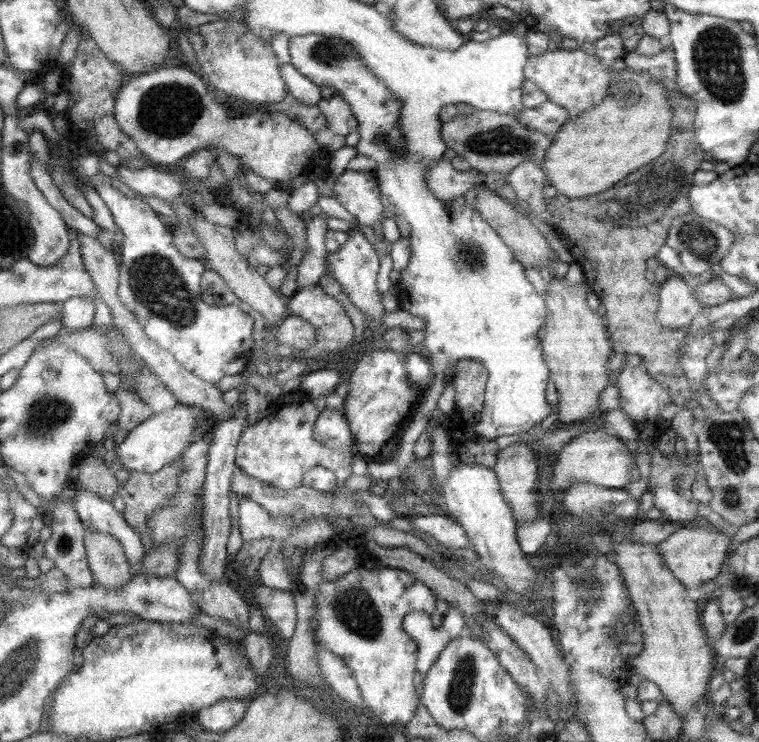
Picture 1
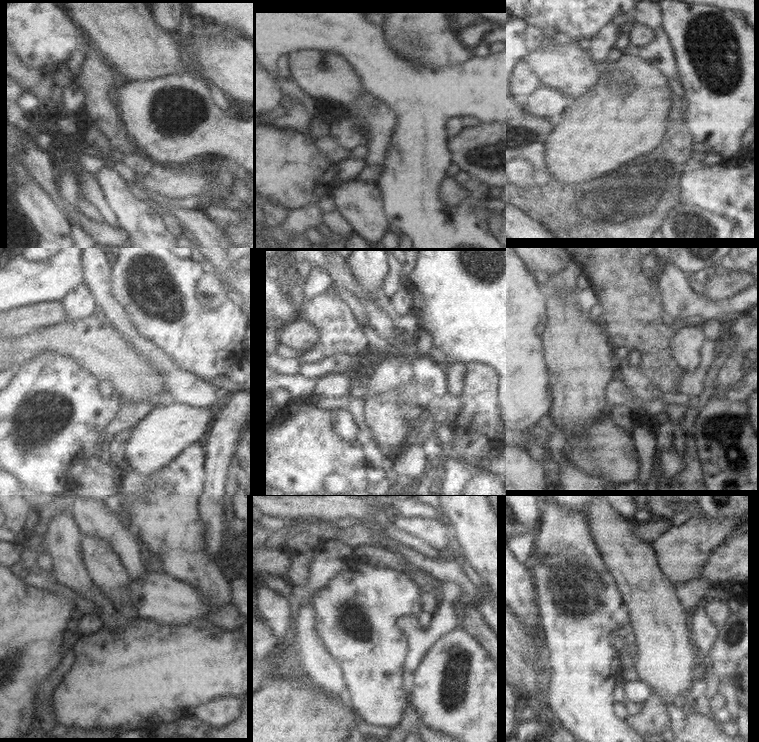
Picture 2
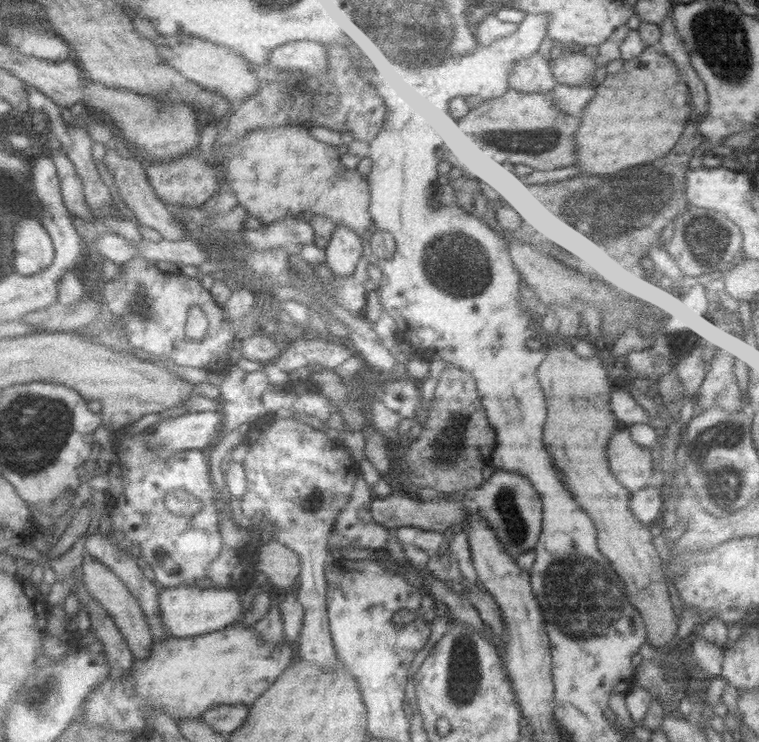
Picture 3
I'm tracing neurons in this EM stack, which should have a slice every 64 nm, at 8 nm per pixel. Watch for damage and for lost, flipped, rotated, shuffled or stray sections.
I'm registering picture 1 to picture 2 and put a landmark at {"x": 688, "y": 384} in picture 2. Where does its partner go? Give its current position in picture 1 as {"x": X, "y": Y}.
{"x": 690, "y": 389}

